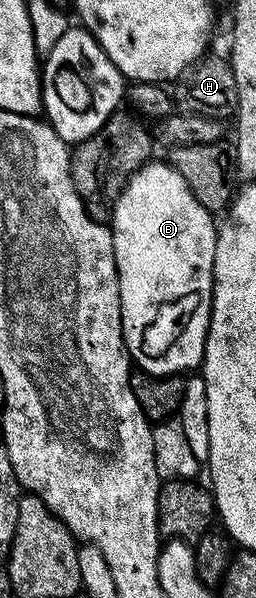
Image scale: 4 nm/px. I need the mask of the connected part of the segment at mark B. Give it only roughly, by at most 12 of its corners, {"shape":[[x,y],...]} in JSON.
{"shape":[[169,162],[114,203],[122,333],[147,377],[201,365],[215,217]]}

